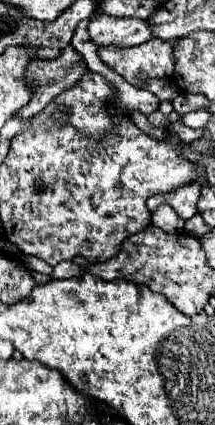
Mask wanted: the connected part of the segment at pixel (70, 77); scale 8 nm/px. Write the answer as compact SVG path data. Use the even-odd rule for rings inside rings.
M68 45L64 49L64 55L52 61L36 59L36 63L32 63L32 73L36 79L40 79L40 95L36 95L36 99L28 103L28 107L24 107L18 117L32 117L40 113L62 91L72 89L82 79L82 75L88 73L88 67L84 57L72 45Z

